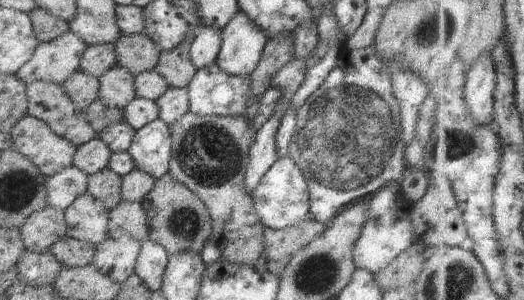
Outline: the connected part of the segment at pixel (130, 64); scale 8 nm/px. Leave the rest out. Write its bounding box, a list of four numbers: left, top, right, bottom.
[116,33,160,76]

